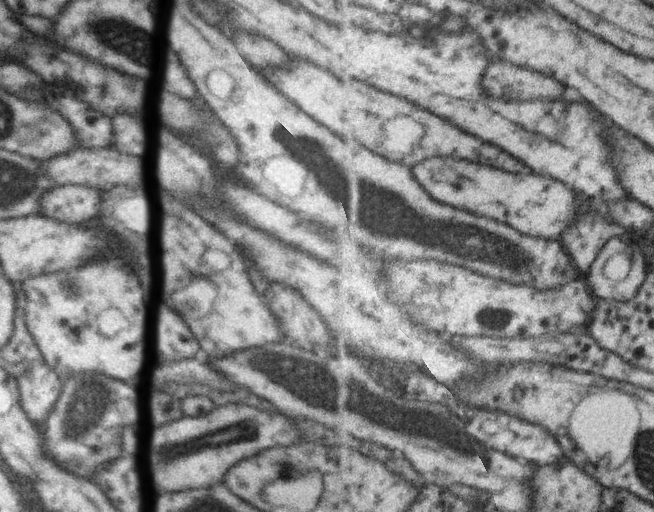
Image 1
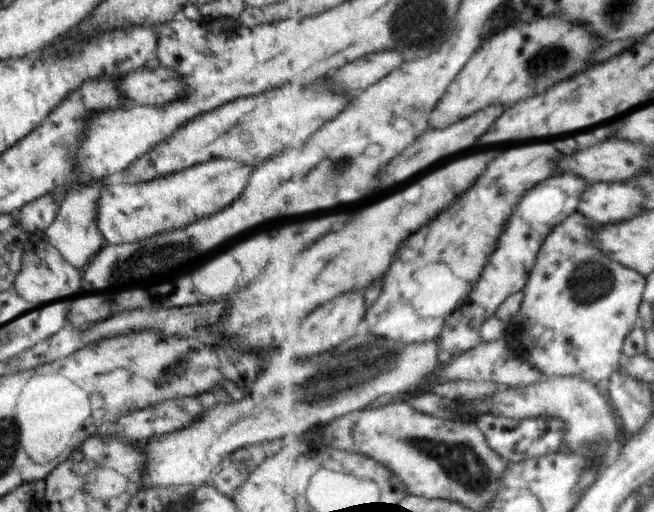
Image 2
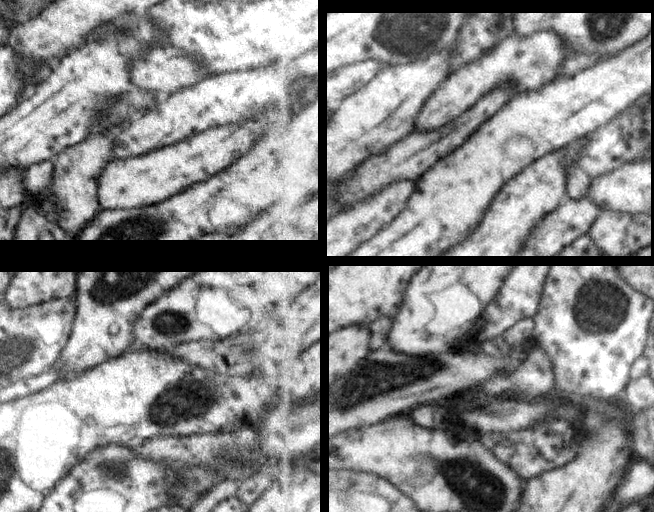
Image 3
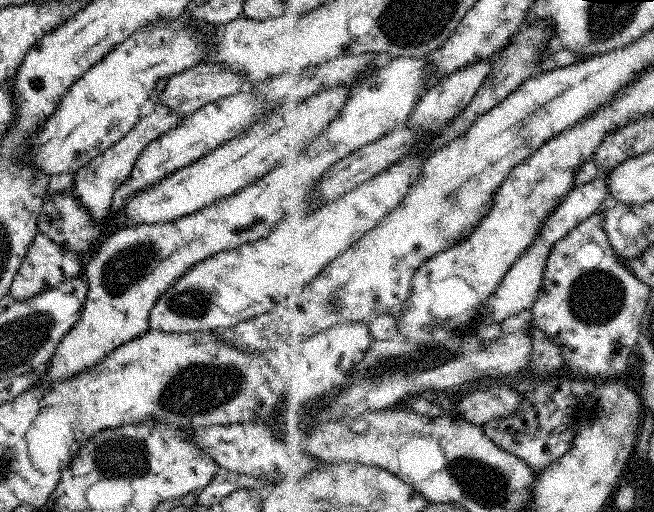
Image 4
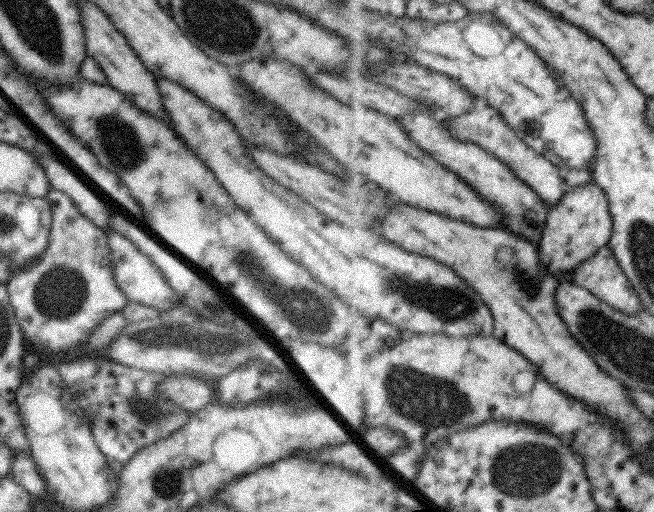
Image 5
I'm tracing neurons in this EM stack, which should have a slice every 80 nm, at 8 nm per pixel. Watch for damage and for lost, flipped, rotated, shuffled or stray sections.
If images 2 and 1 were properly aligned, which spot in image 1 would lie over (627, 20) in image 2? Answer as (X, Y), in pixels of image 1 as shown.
(45, 4)

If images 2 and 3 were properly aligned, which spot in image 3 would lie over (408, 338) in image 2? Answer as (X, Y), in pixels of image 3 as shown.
(413, 357)

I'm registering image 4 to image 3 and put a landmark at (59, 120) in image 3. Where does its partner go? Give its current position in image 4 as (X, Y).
(69, 137)

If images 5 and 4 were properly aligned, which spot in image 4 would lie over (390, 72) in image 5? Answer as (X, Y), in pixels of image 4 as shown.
(257, 66)

